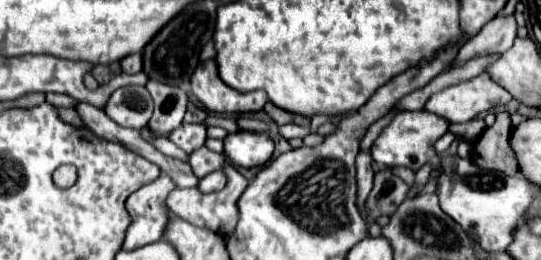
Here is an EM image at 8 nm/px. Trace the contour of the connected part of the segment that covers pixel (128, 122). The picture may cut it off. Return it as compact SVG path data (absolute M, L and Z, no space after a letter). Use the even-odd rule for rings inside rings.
M124 86L118 88L108 104L104 106L104 112L116 120L120 126L126 128L144 128L152 118L154 102L144 86Z

